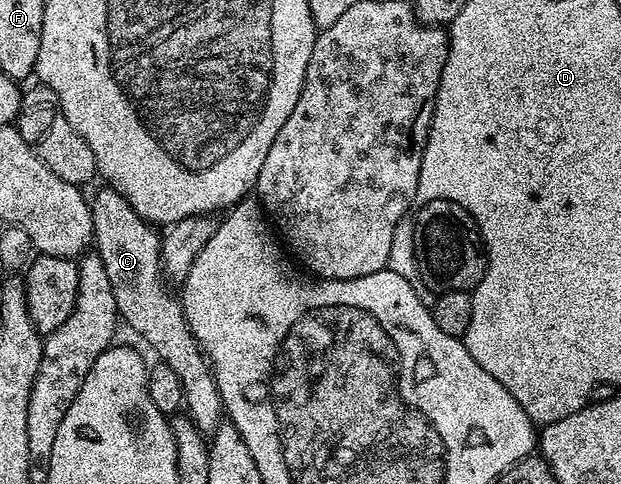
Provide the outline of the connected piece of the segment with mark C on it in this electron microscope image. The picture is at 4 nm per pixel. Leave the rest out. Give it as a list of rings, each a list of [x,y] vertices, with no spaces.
[[[103,185],[95,196],[90,196],[89,202],[95,234],[93,247],[105,265],[109,285],[113,285],[120,320],[128,323],[159,354],[158,362],[169,365],[169,369],[181,377],[186,414],[191,416],[199,431],[213,433],[225,419],[221,393],[211,365],[189,329],[182,302],[171,296],[170,286],[163,287],[162,238],[156,224],[143,219],[110,185]]]

